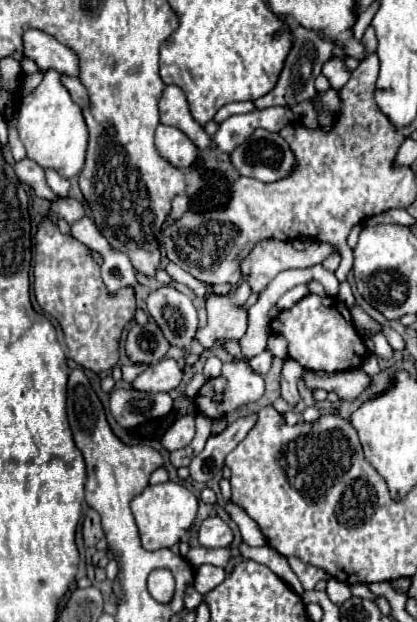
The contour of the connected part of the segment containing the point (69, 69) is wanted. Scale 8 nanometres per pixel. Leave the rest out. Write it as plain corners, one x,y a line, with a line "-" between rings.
30,29
24,33
24,55
36,61
42,71
58,69
62,75
68,77
80,75
78,55
44,31

